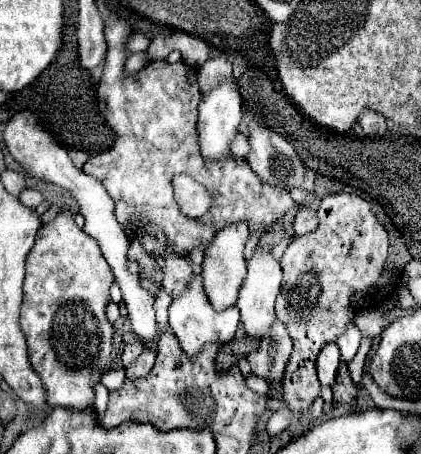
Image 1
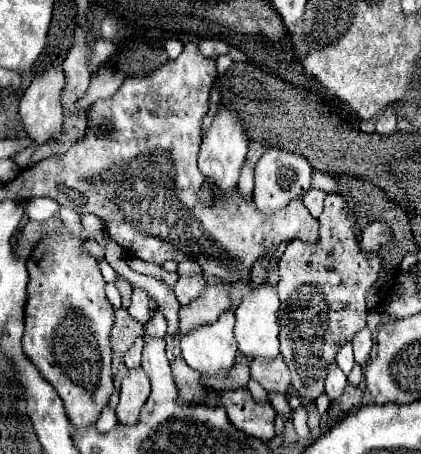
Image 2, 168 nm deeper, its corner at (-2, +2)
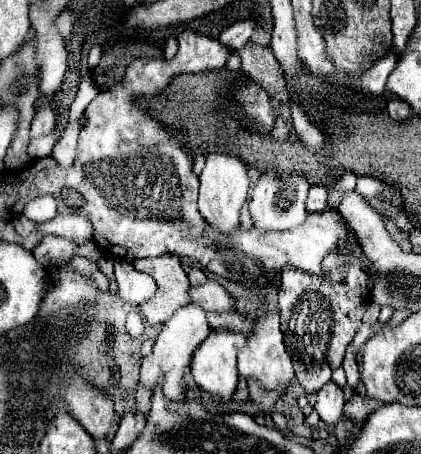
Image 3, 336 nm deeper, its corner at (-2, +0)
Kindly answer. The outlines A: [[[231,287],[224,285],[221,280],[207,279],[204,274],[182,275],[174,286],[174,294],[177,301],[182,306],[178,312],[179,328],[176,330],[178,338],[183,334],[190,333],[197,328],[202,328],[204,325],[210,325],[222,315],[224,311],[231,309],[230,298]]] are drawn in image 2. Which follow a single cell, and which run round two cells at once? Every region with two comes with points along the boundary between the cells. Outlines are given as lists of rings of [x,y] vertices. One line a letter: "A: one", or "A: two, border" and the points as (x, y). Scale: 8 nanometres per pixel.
A: two, border (208, 281), (202, 293), (182, 306)

